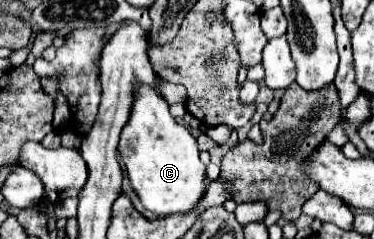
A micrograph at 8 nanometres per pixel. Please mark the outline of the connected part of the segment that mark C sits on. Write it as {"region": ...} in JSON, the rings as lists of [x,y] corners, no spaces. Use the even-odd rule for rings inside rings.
{"region":[[[141,84],[133,94],[131,116],[119,140],[119,156],[141,204],[157,216],[189,212],[207,190],[205,166],[199,160],[197,140],[185,126],[175,122],[169,114],[167,100],[147,84]]]}

